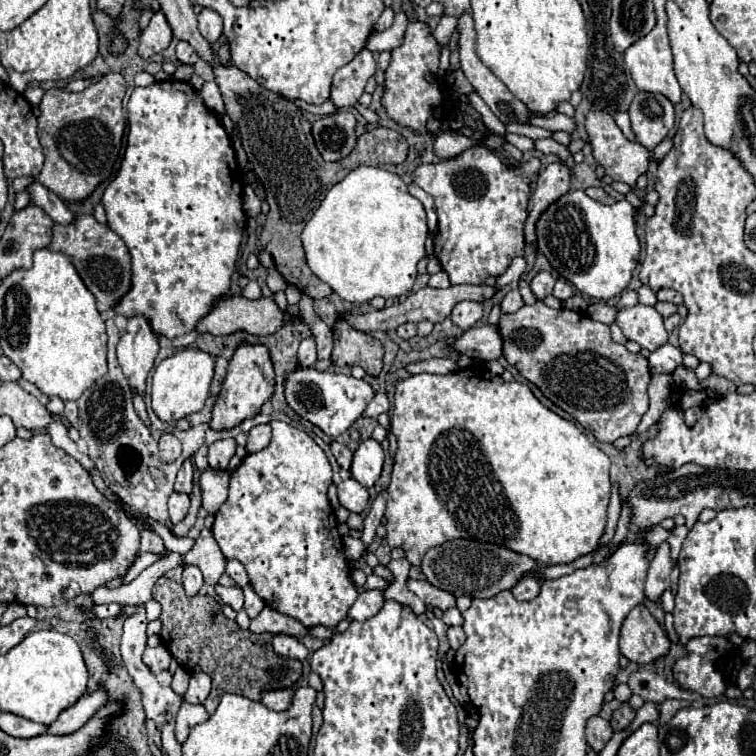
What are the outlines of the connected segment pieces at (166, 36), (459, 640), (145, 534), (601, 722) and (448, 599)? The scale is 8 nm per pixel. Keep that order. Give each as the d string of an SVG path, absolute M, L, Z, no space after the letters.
M159 11L151 17L149 27L141 33L141 41L139 41L139 55L143 59L149 59L153 55L157 55L159 51L167 49L171 43L171 27L165 19L165 15Z
M449 627L447 637L449 637L449 645L451 645L451 649L459 649L459 647L463 645L463 641L465 641L465 633L463 633L461 627Z
M141 529L141 553L155 553L155 555L161 555L161 557L167 557L169 551L165 549L161 537L155 533L155 531L147 531L147 529Z
M597 715L597 717L591 717L591 719L587 721L587 731L585 731L585 735L587 735L589 747L591 747L595 753L599 753L599 751L607 745L607 741L613 737L613 729L611 729L609 721L605 721L605 719L601 719L601 717Z
M407 581L407 587L421 599L425 601L427 605L433 605L433 607L439 607L439 609L449 609L449 607L455 607L455 597L447 591L441 591L437 587L433 587L431 583L427 581Z

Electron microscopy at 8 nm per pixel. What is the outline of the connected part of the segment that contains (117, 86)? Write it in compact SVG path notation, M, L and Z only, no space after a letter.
M107 73L99 83L79 93L63 89L45 91L39 105L39 141L45 165L37 181L69 203L85 201L101 179L113 173L113 165L119 161L121 139L125 133L123 97L125 79L119 73Z

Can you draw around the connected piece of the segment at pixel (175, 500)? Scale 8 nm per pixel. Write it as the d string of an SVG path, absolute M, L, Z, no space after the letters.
M173 493L169 497L169 519L171 519L171 523L183 521L187 515L187 509L189 509L189 495Z

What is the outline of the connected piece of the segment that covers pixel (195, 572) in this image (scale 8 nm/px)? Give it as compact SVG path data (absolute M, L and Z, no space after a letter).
M187 565L183 571L183 587L187 595L197 595L199 589L203 587L203 575L199 571L199 567L195 565Z

